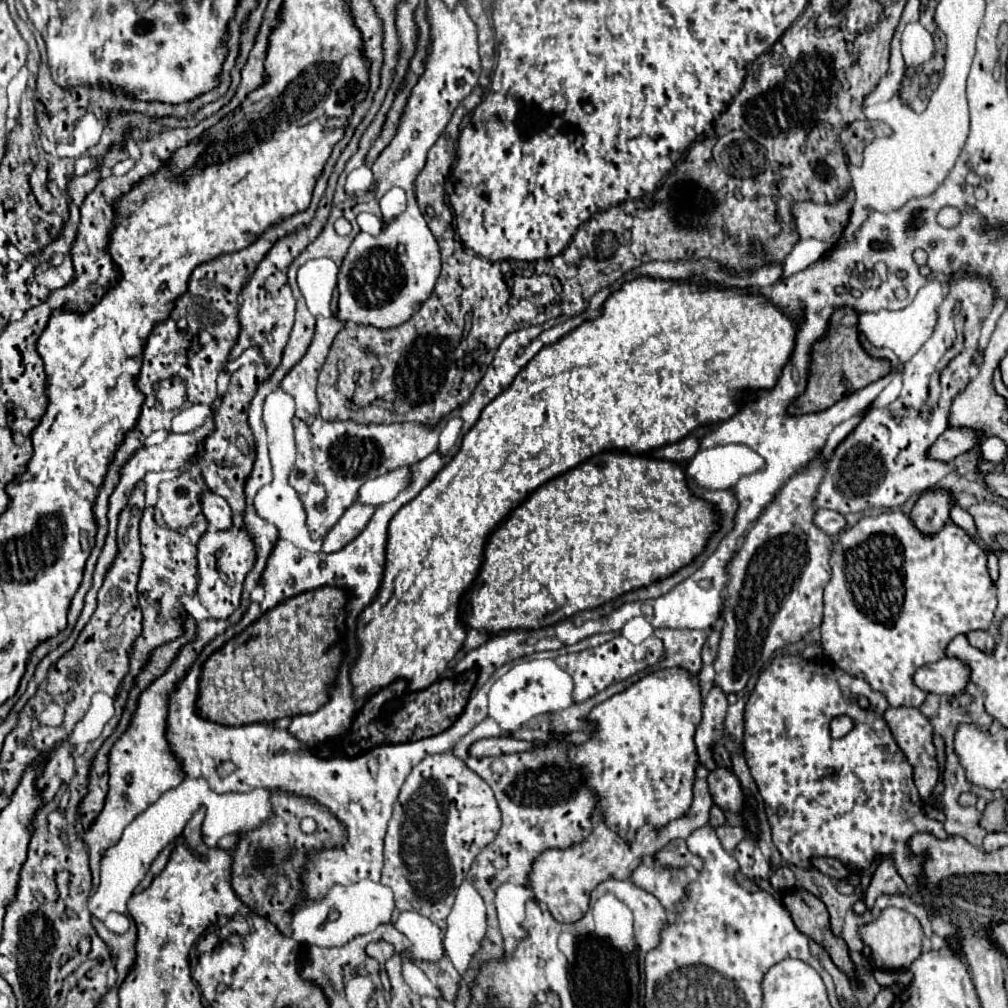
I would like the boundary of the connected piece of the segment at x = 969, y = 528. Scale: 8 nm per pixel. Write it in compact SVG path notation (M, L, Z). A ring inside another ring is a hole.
M953 507L950 511L950 518L953 522L966 530L969 534L976 536L976 527L972 516L967 510L961 507Z

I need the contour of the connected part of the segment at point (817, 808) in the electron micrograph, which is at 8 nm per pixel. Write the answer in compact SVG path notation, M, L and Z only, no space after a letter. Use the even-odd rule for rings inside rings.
M800 655L776 657L770 667L760 673L746 703L744 757L764 799L764 809L772 827L772 841L786 863L810 867L810 857L820 855L836 857L844 865L868 869L876 855L884 857L890 853L896 861L898 873L914 891L922 871L922 857L912 857L906 849L906 841L918 831L944 839L946 831L940 821L924 815L924 803L912 781L912 767L904 759L882 719L886 709L888 701L882 693L874 691L864 679L850 677L826 659L804 661ZM854 695L868 697L870 707L860 709ZM840 715L848 715L854 721L854 727L848 735L832 739L830 721Z

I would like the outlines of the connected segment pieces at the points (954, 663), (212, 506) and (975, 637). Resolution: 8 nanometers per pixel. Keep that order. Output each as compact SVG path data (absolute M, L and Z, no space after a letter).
M944 657L940 661L920 667L914 673L914 683L926 693L958 695L964 691L968 683L968 675L970 675L968 667L962 661Z
M200 493L200 505L204 509L204 517L214 529L230 529L230 507L216 493Z
M972 631L972 633L966 633L966 637L968 637L968 641L970 641L976 649L980 649L980 651L984 651L984 653L990 653L990 651L994 649L994 645L996 645L994 637L988 635L986 631Z

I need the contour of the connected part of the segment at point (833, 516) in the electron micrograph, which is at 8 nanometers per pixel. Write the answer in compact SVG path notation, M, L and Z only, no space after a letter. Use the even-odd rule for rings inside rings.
M816 509L814 513L814 525L818 529L822 529L826 535L836 535L838 531L842 531L842 527L846 525L844 517L836 511L830 509Z

